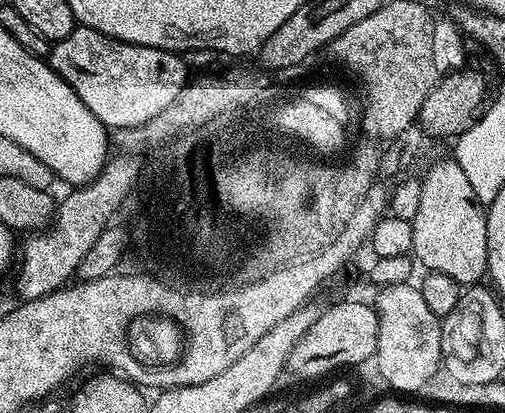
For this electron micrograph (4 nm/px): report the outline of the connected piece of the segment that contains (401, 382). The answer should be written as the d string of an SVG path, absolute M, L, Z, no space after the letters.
M409 282L382 286L376 293L377 352L375 357L385 386L389 388L394 386L392 389L397 392L404 392L403 390L417 392L426 379L430 379L432 374L435 374L443 366L441 360L441 318L435 312L431 312L431 308L427 308L420 289Z

